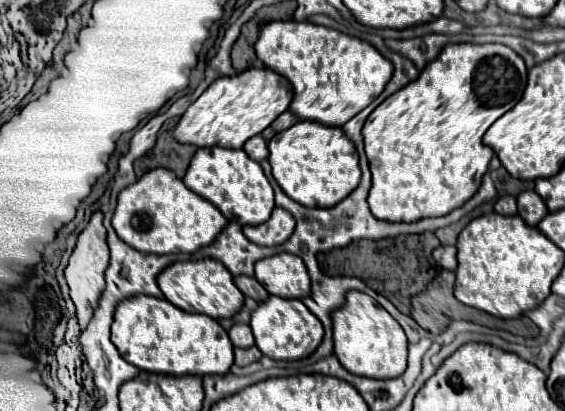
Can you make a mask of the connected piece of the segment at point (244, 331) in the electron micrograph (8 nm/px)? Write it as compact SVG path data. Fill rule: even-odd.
M233 324L229 330L229 338L231 338L233 346L239 346L239 348L247 348L247 346L255 344L249 324Z

